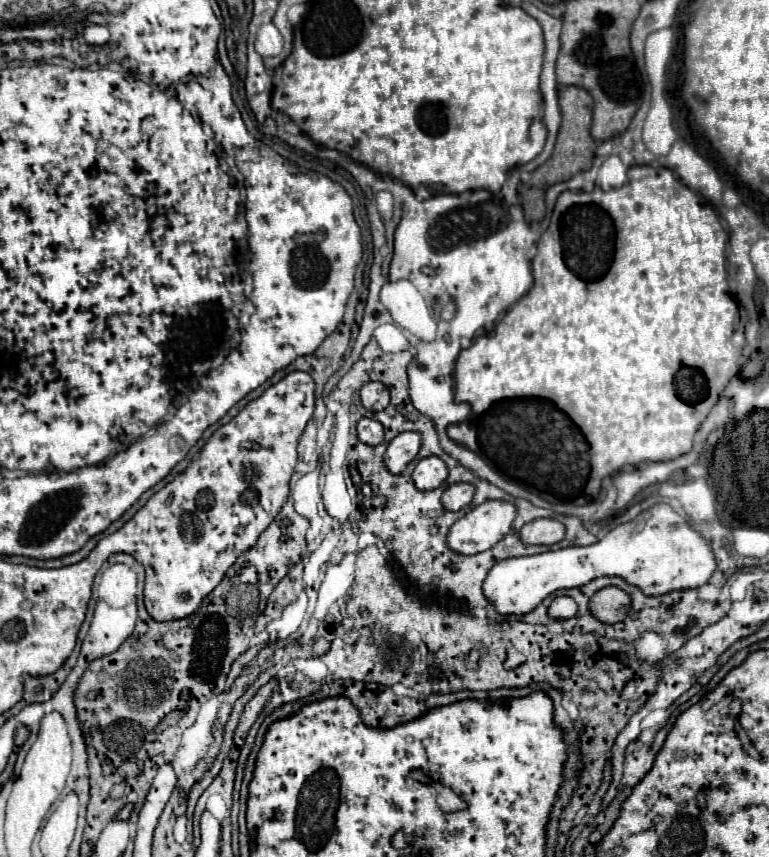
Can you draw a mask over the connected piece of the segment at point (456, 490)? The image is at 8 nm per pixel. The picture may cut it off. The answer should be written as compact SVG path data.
M459 482L459 484L453 484L449 486L445 492L443 492L443 506L447 510L461 510L463 506L467 506L471 500L473 500L473 494L475 494L475 486L473 484L467 484L467 482Z

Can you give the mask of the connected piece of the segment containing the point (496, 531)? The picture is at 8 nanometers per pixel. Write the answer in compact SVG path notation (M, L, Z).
M485 500L451 526L447 544L461 554L485 552L511 532L515 516L515 504L503 500Z

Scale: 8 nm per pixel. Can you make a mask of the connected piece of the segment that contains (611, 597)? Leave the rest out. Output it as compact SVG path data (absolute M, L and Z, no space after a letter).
M617 586L601 588L591 600L593 616L599 618L601 622L607 622L607 624L615 624L615 622L625 620L629 608L631 608L631 596Z

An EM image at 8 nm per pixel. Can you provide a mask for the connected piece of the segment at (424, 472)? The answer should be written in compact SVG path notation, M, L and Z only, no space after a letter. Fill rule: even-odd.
M429 456L429 458L421 458L415 464L413 482L421 492L435 490L435 488L443 486L445 480L447 480L447 466L445 466L445 462L441 458Z

